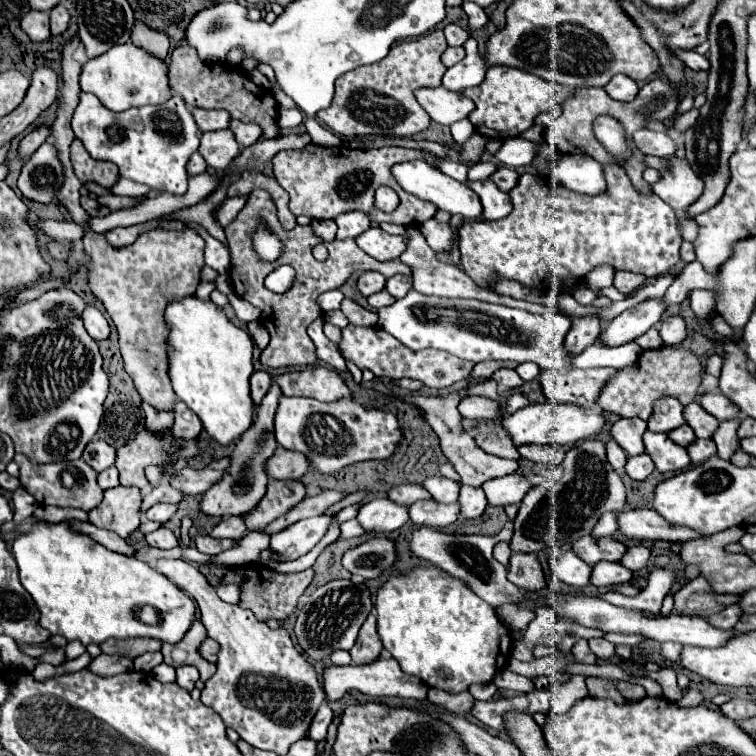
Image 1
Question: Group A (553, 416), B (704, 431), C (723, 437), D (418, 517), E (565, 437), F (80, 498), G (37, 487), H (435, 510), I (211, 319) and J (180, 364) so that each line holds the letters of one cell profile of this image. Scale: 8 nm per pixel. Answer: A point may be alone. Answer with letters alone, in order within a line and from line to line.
A E
B
C
D H
F G
I J

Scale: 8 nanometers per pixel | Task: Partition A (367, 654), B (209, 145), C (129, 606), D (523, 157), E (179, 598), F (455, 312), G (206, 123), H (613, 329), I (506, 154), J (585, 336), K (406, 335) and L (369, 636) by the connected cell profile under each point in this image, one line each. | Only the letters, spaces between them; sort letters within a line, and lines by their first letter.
A L
B
C E
D I
F K
G
H
J

